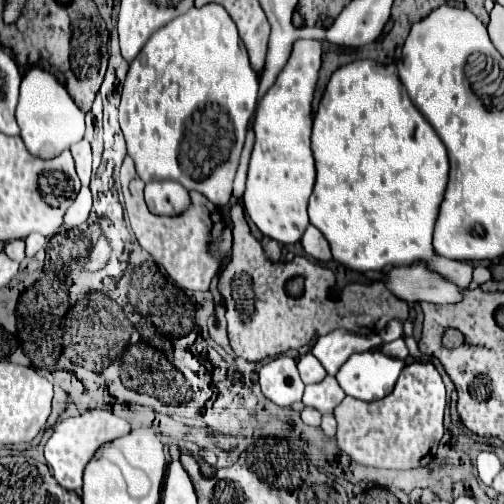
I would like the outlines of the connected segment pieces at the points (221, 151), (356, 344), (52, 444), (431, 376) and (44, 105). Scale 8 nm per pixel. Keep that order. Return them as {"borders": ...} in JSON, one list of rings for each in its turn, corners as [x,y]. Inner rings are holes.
{"borders":[[[[207,4],[191,8],[187,14],[155,32],[131,62],[119,106],[119,122],[127,140],[127,154],[133,158],[139,178],[143,182],[165,178],[175,180],[187,190],[199,190],[215,202],[215,206],[225,206],[231,200],[233,176],[239,166],[247,124],[255,110],[257,88],[257,74],[249,64],[235,22],[223,6]]],[[[335,330],[329,332],[325,336],[321,336],[315,346],[311,348],[311,354],[315,358],[319,358],[319,362],[323,364],[323,368],[327,370],[329,376],[335,376],[337,370],[343,366],[343,362],[355,354],[355,352],[365,352],[365,350],[373,350],[379,348],[383,342],[377,334],[369,334],[369,336],[361,336],[349,330]]],[[[87,410],[85,414],[79,414],[75,418],[65,418],[63,422],[59,422],[51,434],[51,438],[45,444],[45,460],[47,466],[51,468],[55,480],[65,488],[65,490],[81,490],[81,476],[83,476],[83,468],[85,464],[93,458],[95,450],[105,444],[111,442],[123,434],[127,434],[131,430],[131,426],[123,420],[117,418],[115,414],[107,412],[107,410]]],[[[413,362],[403,368],[391,394],[375,402],[363,402],[347,396],[335,408],[335,416],[323,416],[321,430],[333,438],[337,428],[339,448],[361,466],[393,470],[419,468],[429,464],[437,452],[443,436],[445,400],[445,384],[437,368],[431,362]]],[[[31,68],[23,76],[15,116],[21,126],[21,138],[27,150],[37,158],[55,158],[63,150],[77,144],[85,134],[85,114],[71,100],[65,86],[61,86],[53,74],[41,68]]]]}

